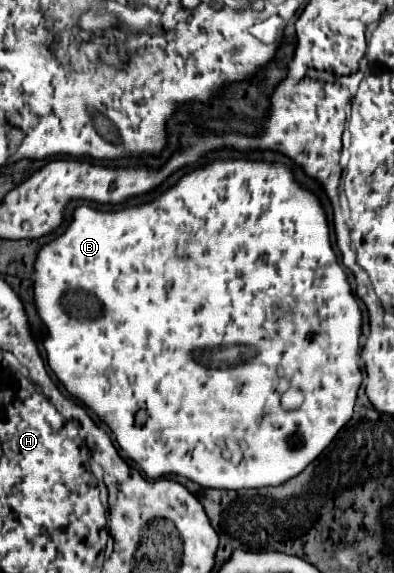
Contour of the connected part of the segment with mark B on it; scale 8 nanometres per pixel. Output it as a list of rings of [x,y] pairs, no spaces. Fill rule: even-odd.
[[[215,160],[209,166],[185,174],[171,190],[163,192],[155,202],[117,212],[99,212],[89,206],[79,206],[65,234],[39,250],[33,282],[35,306],[45,326],[43,346],[47,350],[49,368],[57,374],[69,394],[77,396],[83,404],[87,404],[113,430],[117,444],[125,450],[131,460],[141,466],[141,470],[149,478],[179,474],[205,488],[227,490],[279,486],[283,484],[283,480],[297,476],[307,464],[311,464],[311,460],[315,460],[315,456],[319,456],[319,452],[323,452],[323,448],[331,444],[339,428],[343,428],[343,424],[347,424],[347,420],[351,420],[353,416],[357,390],[361,386],[361,310],[357,300],[353,298],[347,274],[343,272],[331,248],[329,226],[319,200],[309,190],[301,188],[295,182],[293,172],[283,164],[251,160]],[[289,386],[295,386],[305,394],[303,406],[291,412],[281,408],[281,394]]]

